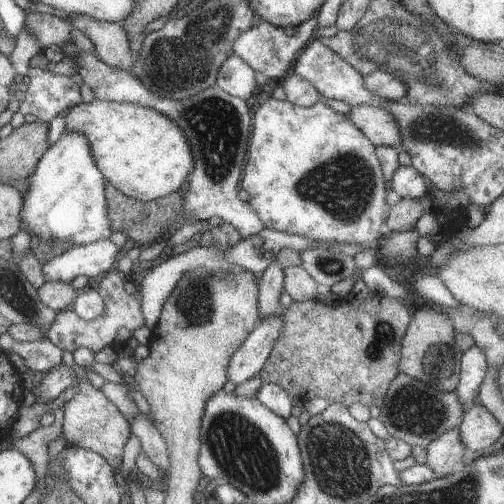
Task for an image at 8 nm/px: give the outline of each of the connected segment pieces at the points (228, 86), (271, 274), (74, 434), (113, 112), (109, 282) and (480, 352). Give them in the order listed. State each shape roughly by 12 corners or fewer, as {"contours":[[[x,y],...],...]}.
{"contours":[[[242,57],[224,61],[215,84],[247,101],[256,74]],[[274,261],[262,273],[259,314],[271,319],[283,311],[279,296],[286,284]],[[81,373],[67,442],[122,464],[128,418]],[[95,98],[65,111],[104,178],[137,201],[195,170],[157,110]],[[116,269],[99,280],[103,313],[60,311],[46,338],[72,353],[127,346],[144,325],[139,282],[131,295]],[[474,343],[463,351],[456,392],[465,410],[476,402],[488,366]]]}

